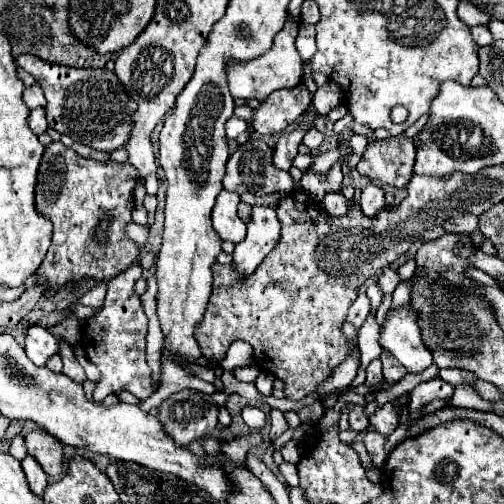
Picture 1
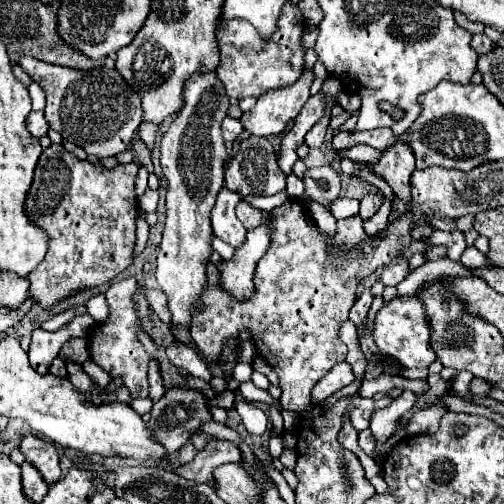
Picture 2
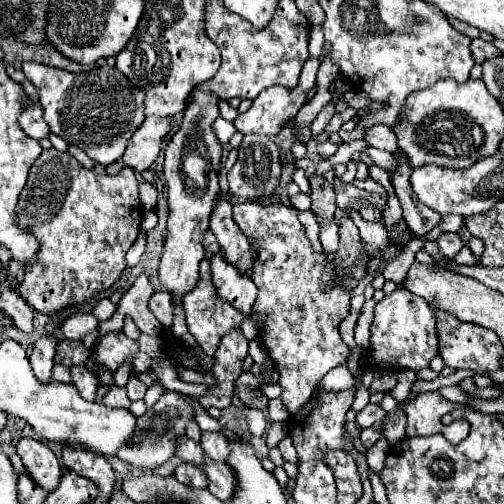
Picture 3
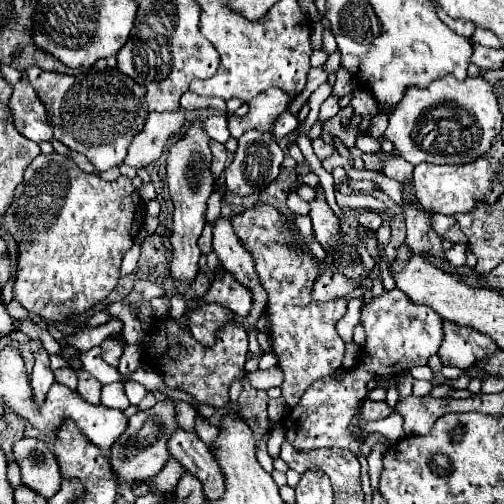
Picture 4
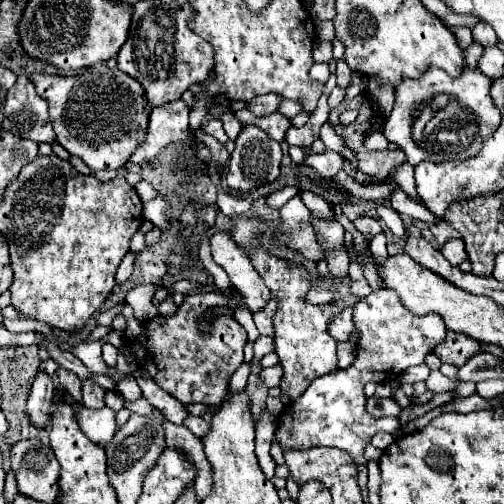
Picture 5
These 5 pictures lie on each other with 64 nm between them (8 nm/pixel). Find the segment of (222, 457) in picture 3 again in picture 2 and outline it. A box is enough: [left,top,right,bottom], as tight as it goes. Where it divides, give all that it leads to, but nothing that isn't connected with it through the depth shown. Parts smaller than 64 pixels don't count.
[176,440,242,482]

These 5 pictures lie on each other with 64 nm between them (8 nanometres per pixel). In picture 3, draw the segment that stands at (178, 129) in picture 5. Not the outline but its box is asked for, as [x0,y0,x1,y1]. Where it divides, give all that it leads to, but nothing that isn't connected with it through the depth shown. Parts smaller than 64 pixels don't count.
[122,116,172,172]

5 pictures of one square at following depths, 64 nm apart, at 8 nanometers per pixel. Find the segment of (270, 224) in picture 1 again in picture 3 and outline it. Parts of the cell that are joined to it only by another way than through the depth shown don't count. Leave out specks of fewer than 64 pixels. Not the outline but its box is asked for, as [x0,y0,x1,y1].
[212,256,258,312]

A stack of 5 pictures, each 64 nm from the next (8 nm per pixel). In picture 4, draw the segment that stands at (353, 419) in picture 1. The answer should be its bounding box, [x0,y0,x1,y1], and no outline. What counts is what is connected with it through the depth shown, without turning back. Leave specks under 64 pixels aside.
[360,400,392,422]

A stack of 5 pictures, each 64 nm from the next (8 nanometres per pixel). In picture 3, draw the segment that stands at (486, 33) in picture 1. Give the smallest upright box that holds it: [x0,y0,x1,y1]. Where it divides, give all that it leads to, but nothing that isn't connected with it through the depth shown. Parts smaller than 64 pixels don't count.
[470,38,500,64]

